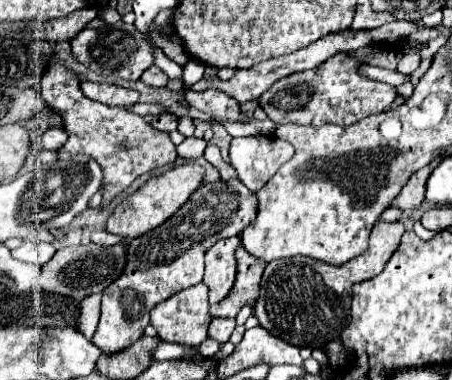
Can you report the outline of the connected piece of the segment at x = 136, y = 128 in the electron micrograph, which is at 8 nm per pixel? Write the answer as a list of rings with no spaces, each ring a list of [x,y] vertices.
[[[52,62],[42,76],[40,94],[44,102],[62,118],[64,130],[68,132],[66,144],[58,150],[58,160],[70,160],[78,154],[94,158],[102,172],[102,208],[106,208],[116,194],[124,192],[140,174],[146,174],[158,166],[174,164],[178,158],[176,146],[166,132],[154,130],[142,116],[124,108],[110,108],[100,102],[92,102],[80,92],[80,82],[62,64]]]

